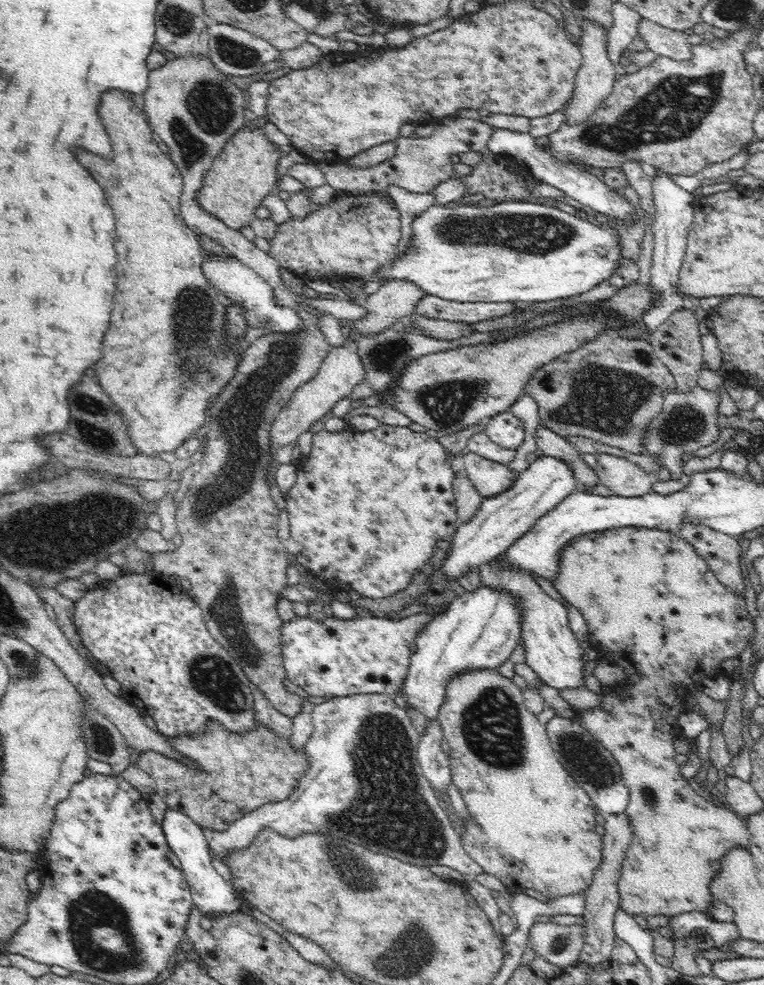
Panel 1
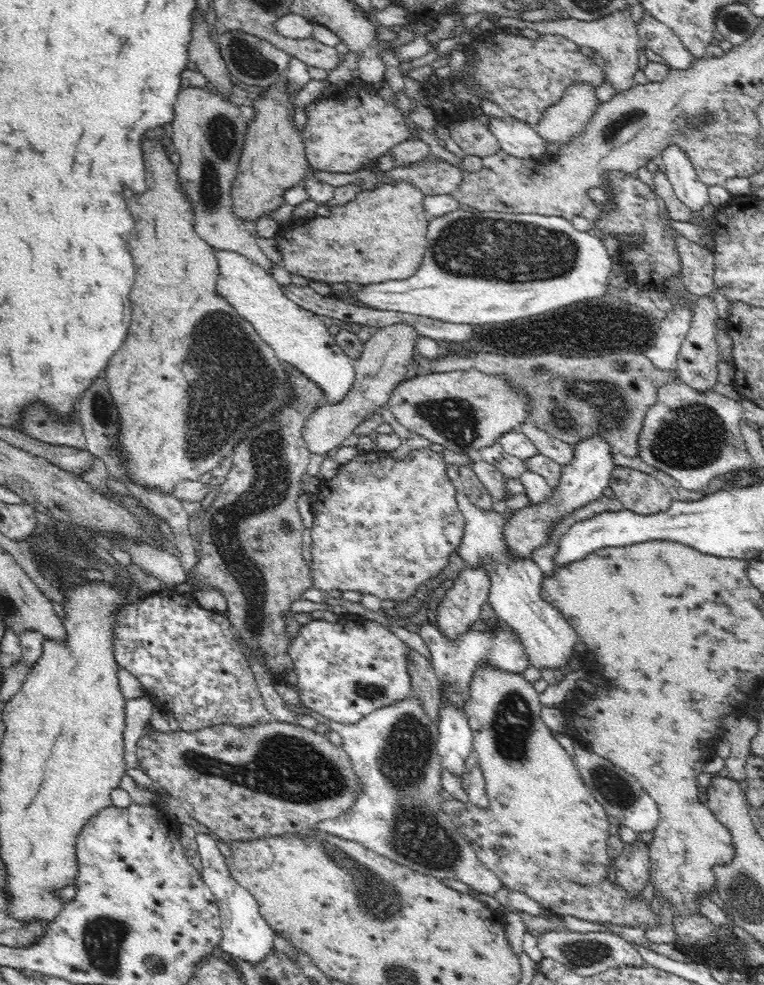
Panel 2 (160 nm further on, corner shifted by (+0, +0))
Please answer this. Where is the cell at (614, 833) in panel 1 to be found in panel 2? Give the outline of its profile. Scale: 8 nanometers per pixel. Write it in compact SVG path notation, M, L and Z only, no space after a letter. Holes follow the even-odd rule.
M644 843L627 846L613 862L615 882L622 884L630 895L647 890L651 880L650 859L649 848Z

